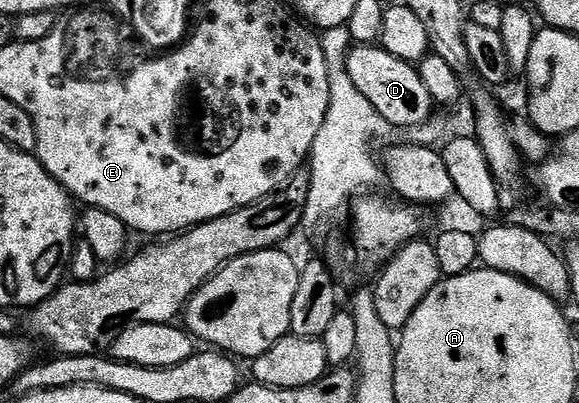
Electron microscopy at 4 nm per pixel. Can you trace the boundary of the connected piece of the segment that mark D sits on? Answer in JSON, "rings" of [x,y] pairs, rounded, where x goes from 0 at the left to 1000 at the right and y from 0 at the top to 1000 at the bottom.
{"rings":[[[608,112],[599,129],[599,176],[603,179],[603,199],[610,199],[617,228],[623,228],[623,238],[630,238],[630,248],[637,248],[637,258],[644,258],[644,268],[658,285],[670,315],[710,313],[708,318],[722,318],[725,308],[746,290],[748,256],[741,226],[734,218],[734,206],[727,199],[722,171],[712,156],[679,139],[661,122],[660,112]]]}

